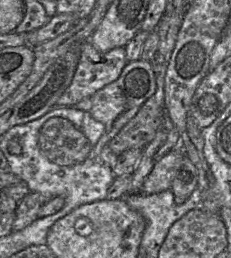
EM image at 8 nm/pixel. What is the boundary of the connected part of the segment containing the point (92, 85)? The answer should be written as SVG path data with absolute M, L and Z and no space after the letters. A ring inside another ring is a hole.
M83 42L81 55L69 87L61 95L56 107L73 107L84 98L117 80L128 63L124 47L108 52L98 51L90 42Z

